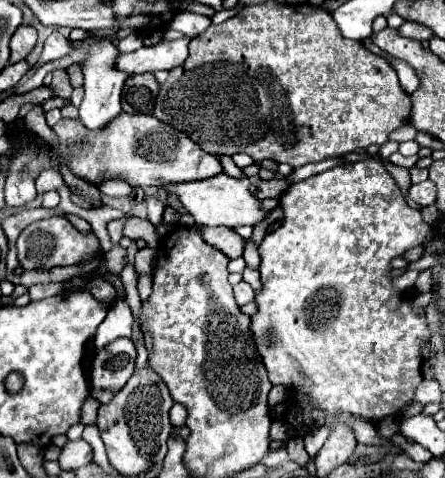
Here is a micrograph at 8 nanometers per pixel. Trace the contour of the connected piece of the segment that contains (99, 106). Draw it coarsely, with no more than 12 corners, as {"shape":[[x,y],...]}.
{"shape":[[111,37],[83,41],[79,119],[101,129],[121,113],[129,75]]}

